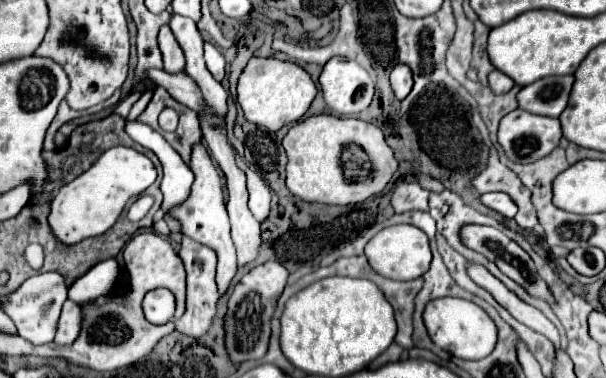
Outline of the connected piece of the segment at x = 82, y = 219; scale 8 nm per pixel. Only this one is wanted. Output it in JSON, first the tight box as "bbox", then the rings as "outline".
{"bbox":[48,146,156,244],"outline":[[[114,146],[106,150],[90,170],[54,194],[52,210],[48,216],[54,236],[64,244],[76,244],[84,238],[104,234],[116,222],[128,200],[140,196],[148,186],[154,184],[154,180],[156,168],[148,156],[126,146]]]}

